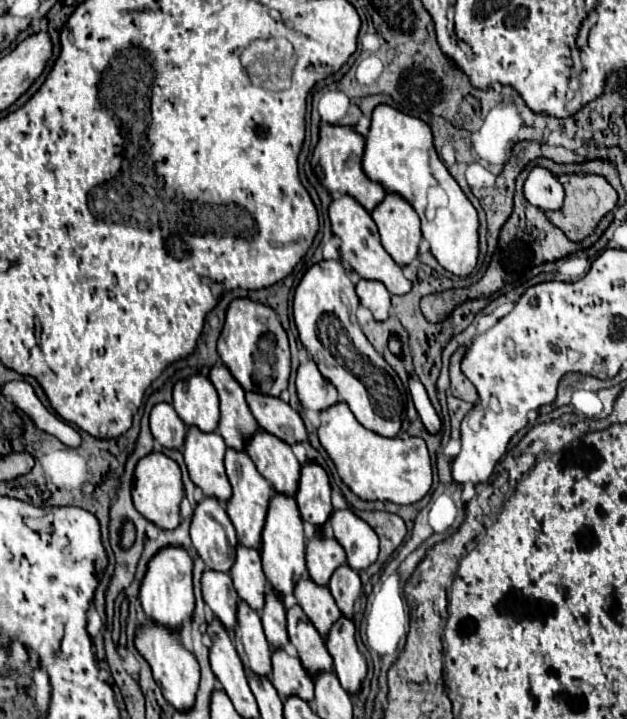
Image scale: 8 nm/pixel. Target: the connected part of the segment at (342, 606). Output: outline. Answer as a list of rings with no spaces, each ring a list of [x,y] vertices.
[[[347,564],[339,566],[339,570],[335,570],[335,574],[329,580],[329,590],[331,590],[331,594],[333,594],[341,614],[351,618],[353,602],[361,594],[359,574],[351,566],[347,566]]]

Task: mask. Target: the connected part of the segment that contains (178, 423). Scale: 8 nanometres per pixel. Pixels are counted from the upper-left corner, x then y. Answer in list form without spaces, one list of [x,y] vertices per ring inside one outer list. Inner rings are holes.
[[[169,402],[155,404],[151,410],[151,416],[149,416],[149,422],[151,422],[153,438],[161,446],[179,448],[183,444],[185,434],[187,434],[187,426]]]

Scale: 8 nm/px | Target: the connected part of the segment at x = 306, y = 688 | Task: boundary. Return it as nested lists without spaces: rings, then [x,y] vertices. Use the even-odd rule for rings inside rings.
[[[273,648],[271,652],[269,680],[283,698],[291,694],[299,694],[301,698],[307,698],[307,702],[313,700],[311,672],[301,664],[297,656],[289,656],[283,648]]]

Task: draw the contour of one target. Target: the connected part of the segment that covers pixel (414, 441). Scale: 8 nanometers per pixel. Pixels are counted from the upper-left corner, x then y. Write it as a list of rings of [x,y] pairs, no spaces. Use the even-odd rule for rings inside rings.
[[[337,402],[321,410],[319,442],[335,462],[341,480],[363,500],[389,500],[395,504],[415,504],[431,488],[431,458],[423,438],[387,438],[367,430],[351,412],[347,402]]]

